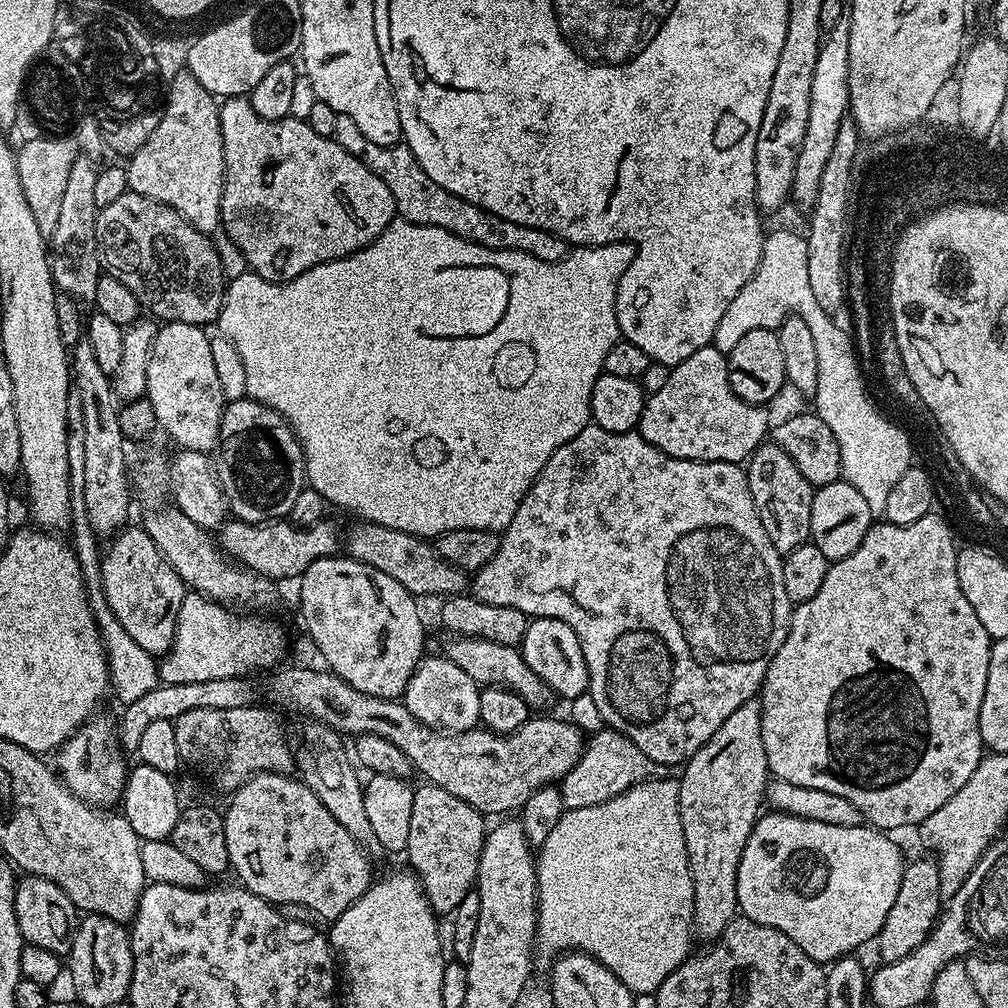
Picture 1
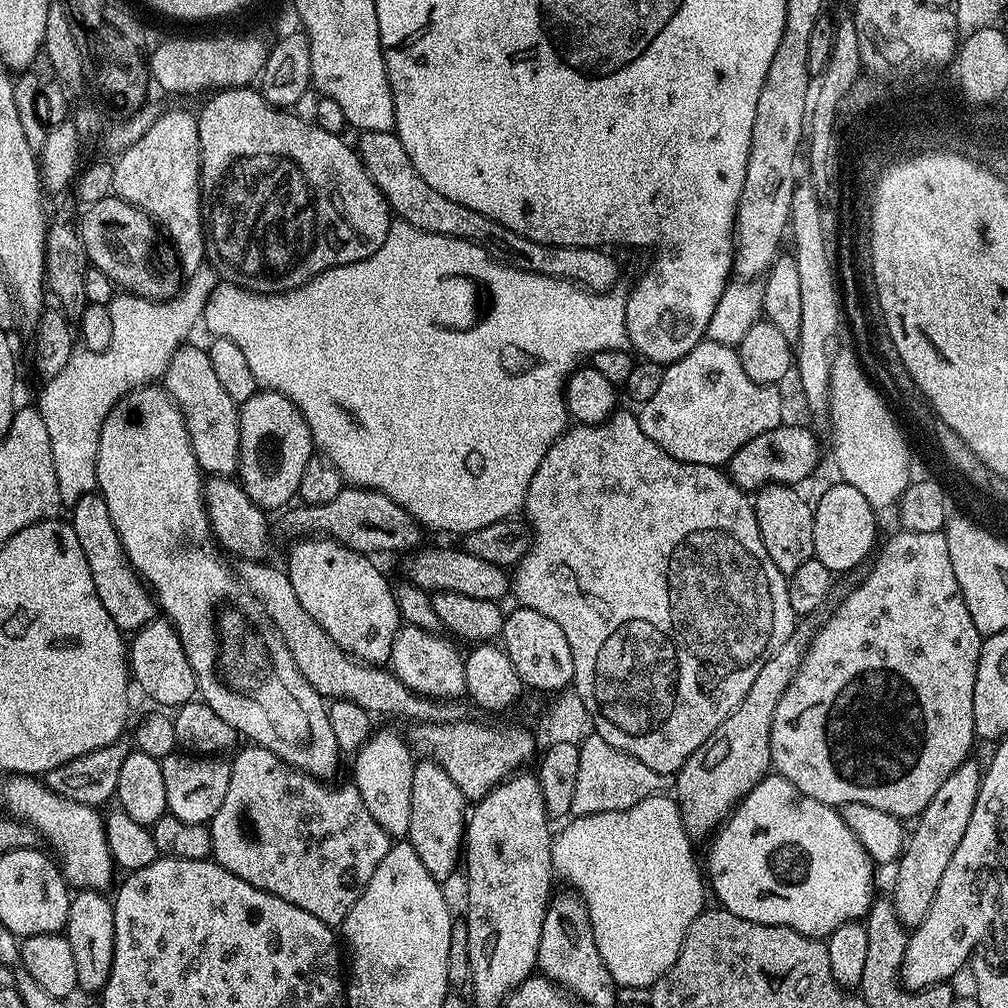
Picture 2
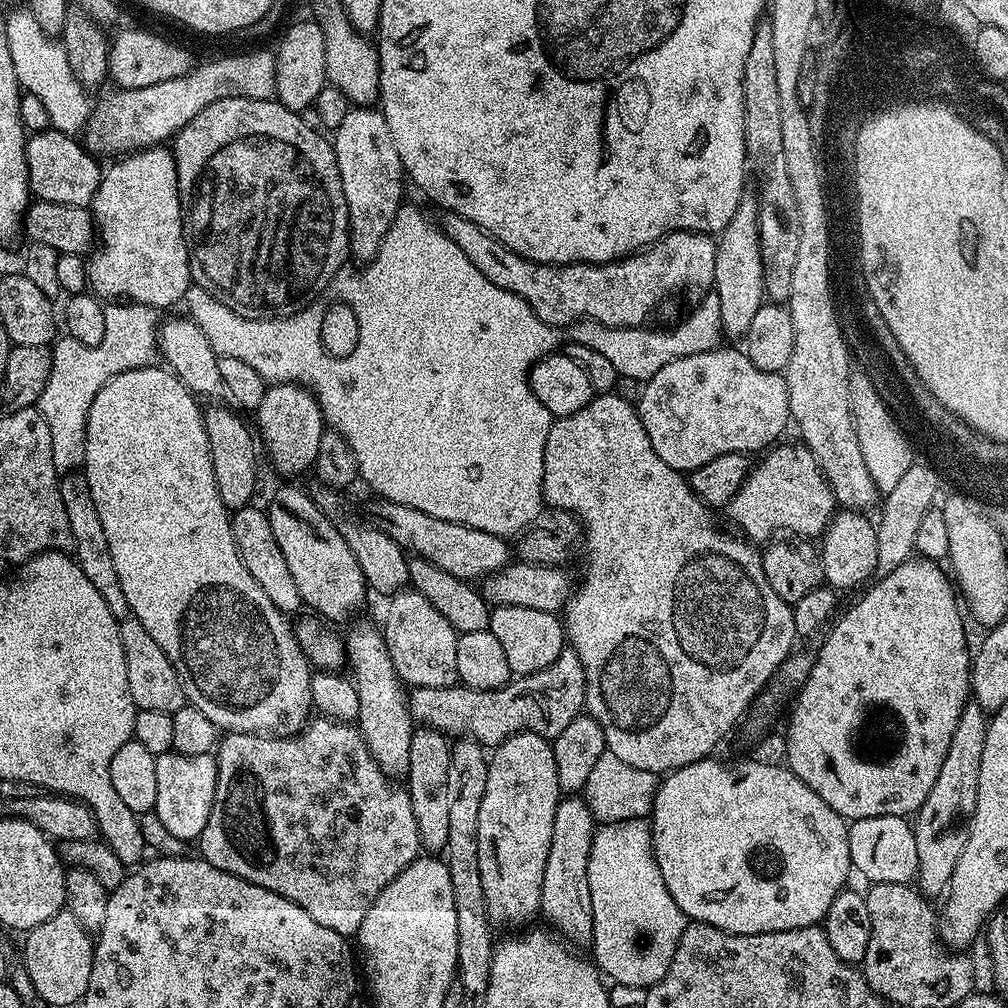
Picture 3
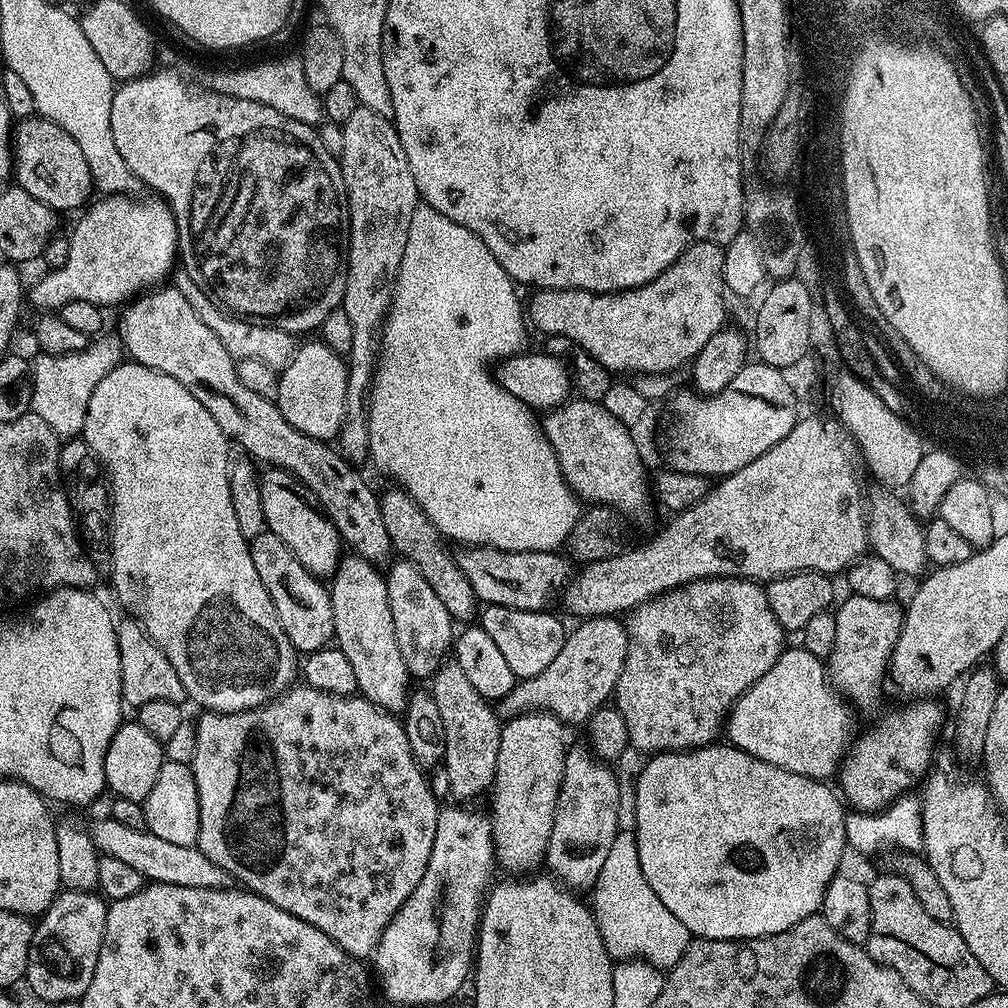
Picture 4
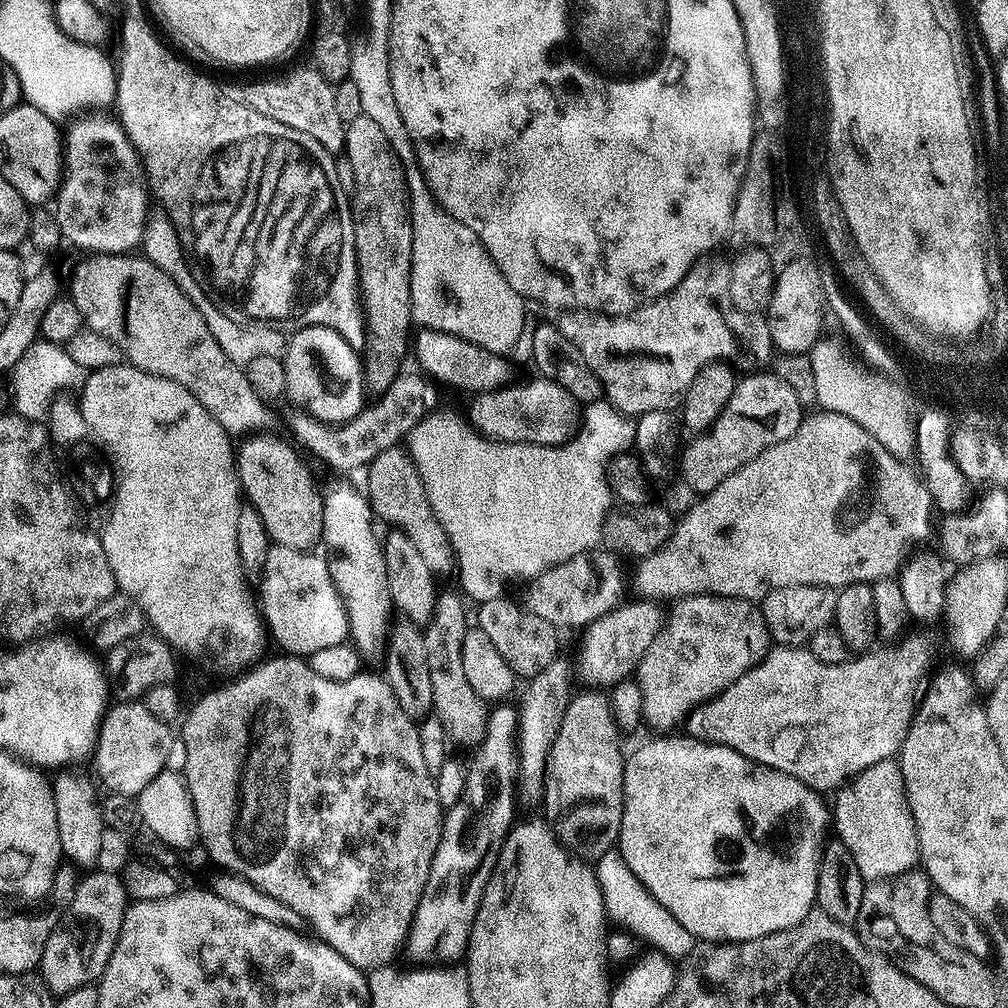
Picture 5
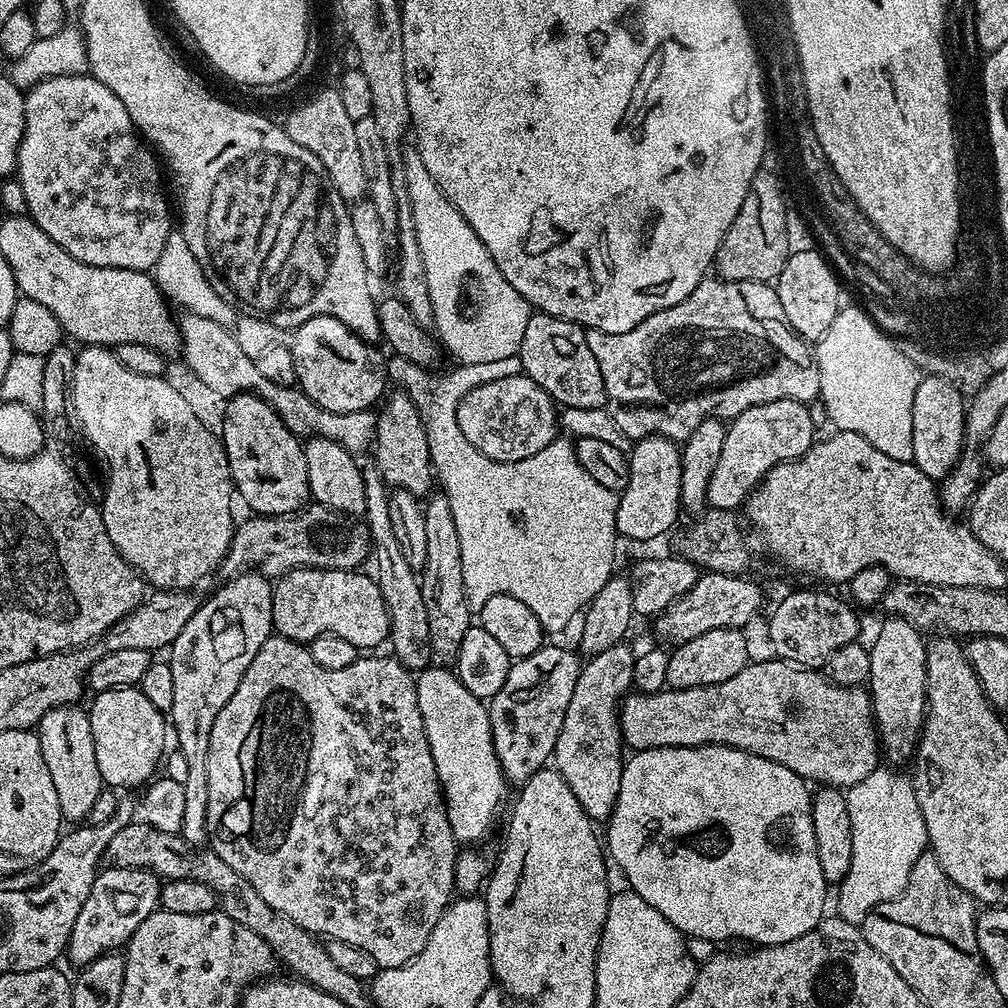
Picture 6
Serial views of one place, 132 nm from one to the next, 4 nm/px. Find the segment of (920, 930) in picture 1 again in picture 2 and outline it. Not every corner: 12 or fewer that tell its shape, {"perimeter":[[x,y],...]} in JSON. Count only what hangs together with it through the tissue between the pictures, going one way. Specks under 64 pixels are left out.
{"perimeter":[[965,760],[915,817],[890,899],[909,930],[926,918],[978,798]]}

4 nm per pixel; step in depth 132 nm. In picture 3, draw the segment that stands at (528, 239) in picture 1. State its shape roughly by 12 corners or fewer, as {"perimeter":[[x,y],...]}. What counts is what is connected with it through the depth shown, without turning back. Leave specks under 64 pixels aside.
{"perimeter":[[470,218],[451,240],[543,324],[635,328],[713,287],[716,240],[670,232],[610,264],[536,264]]}

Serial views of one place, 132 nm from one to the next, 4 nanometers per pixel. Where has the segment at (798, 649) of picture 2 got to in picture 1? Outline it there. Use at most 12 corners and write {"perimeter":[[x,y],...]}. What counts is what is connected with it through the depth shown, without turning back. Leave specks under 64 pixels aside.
{"perimeter":[[759,699],[683,765],[692,927],[737,915],[770,783]]}

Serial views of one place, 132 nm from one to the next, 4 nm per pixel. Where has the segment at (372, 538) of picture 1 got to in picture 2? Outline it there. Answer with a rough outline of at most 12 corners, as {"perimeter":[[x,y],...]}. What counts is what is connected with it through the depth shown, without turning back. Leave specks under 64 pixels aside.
{"perimeter":[[421,547],[407,579],[425,592],[503,601],[510,576],[463,547]]}

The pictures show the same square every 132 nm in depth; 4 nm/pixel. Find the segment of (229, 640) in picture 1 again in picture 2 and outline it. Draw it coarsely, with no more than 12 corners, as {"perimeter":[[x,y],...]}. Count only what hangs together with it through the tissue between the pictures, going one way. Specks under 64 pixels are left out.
{"perimeter":[[154,618],[127,645],[131,679],[164,710],[197,695],[176,627]]}

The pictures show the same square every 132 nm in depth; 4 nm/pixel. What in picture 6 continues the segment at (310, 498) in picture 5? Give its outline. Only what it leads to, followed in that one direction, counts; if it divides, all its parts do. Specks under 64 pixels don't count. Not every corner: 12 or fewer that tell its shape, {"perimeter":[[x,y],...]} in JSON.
{"perimeter":[[261,396],[224,408],[235,491],[258,516],[309,503],[306,454]]}

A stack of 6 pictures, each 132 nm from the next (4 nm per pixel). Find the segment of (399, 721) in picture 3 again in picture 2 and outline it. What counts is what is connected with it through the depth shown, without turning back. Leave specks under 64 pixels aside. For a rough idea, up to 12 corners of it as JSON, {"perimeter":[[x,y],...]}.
{"perimeter":[[377,727],[351,779],[390,838],[410,830],[413,749]]}

